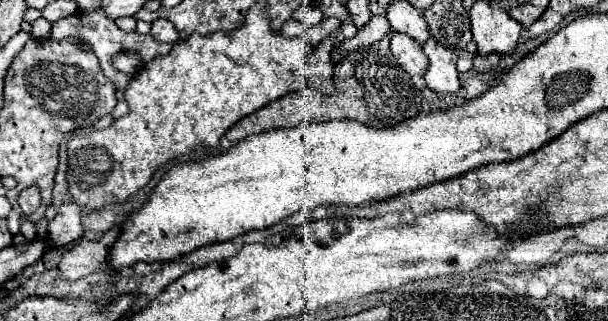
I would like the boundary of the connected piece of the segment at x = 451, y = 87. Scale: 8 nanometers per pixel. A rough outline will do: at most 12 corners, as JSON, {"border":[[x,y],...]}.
{"border":[[428,39],[426,85],[436,93],[460,89],[458,55]]}

